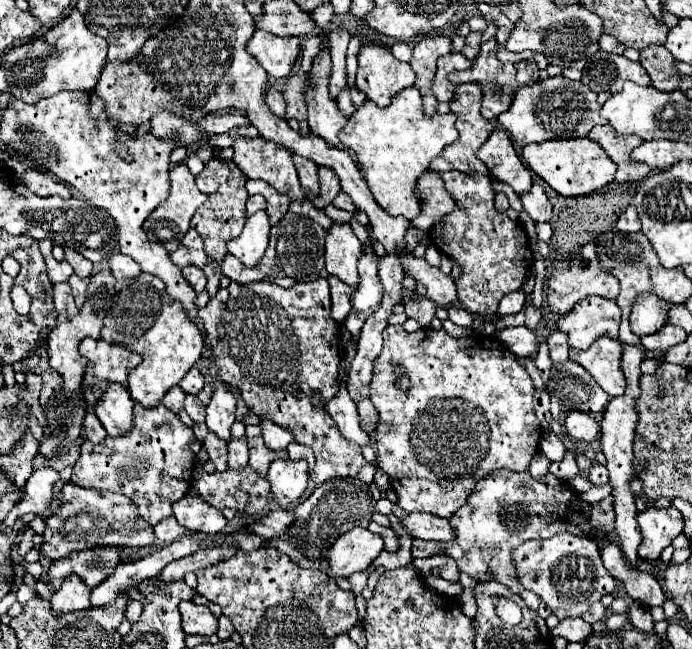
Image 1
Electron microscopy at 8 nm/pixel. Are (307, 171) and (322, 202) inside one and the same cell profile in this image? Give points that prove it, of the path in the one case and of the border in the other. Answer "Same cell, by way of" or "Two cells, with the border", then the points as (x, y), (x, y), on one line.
Two cells, with the border (311, 200), (313, 199), (313, 197), (317, 196), (317, 191), (319, 191), (319, 178), (317, 177), (317, 171), (319, 167)

